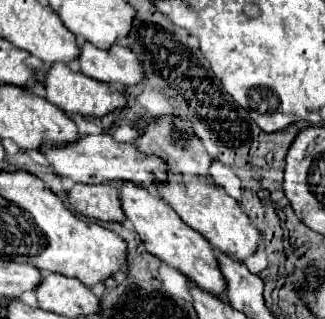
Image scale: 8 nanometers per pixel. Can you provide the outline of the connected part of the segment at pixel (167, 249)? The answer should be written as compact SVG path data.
M118 182L118 190L120 190L120 202L122 202L122 210L126 214L126 218L132 222L134 230L138 232L138 236L142 238L146 250L154 256L158 256L160 260L164 260L166 264L174 266L176 270L180 270L182 274L190 276L200 288L220 296L224 292L224 280L222 274L218 270L218 262L216 262L216 250L210 248L210 242L196 232L194 228L190 228L174 210L172 206L168 206L160 196L148 192L146 188L142 188L140 184L128 184L128 182Z

